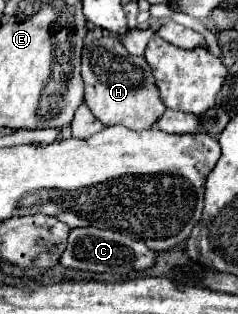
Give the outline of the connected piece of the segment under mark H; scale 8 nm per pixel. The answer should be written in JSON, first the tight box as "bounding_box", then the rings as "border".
{"bounding_box":[83,37,165,131],"border":[[[103,37],[83,49],[83,81],[85,103],[101,119],[103,125],[123,125],[133,131],[151,129],[165,113],[159,89],[153,81],[153,73],[145,57],[137,57],[125,51],[115,37]]]}

